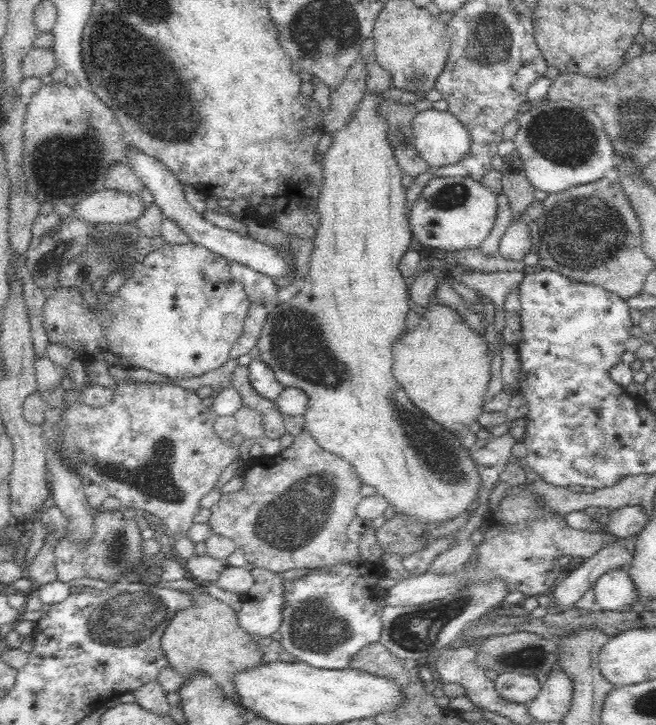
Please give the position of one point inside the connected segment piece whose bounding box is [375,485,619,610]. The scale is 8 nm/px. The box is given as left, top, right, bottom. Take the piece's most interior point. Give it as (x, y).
(525, 538)

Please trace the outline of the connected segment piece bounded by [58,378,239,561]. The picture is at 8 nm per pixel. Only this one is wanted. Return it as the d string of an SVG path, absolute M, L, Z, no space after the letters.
M121 379L116 381L115 387L112 389L113 395L110 404L102 406L100 408L92 408L88 406L83 401L72 402L66 408L64 416L62 416L62 425L64 425L64 430L62 430L62 436L58 438L60 441L60 447L62 447L62 457L64 457L64 463L66 467L74 469L78 476L86 478L86 480L91 480L94 484L101 484L108 491L109 496L114 496L118 498L121 502L121 509L123 510L133 510L136 513L142 513L146 515L151 520L159 521L160 524L165 524L168 534L174 536L176 539L176 546L174 546L174 554L180 555L180 558L188 561L190 558L196 555L194 543L190 538L188 538L188 531L195 525L195 518L198 514L198 510L202 508L200 505L200 500L204 496L208 496L224 469L239 456L238 447L234 445L231 441L223 440L214 432L214 422L218 420L218 415L202 403L202 399L194 392L183 387L172 385L172 384L150 384L150 383L132 383L127 381L127 379Z

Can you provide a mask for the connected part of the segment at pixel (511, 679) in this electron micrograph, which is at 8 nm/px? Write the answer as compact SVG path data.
M506 672L498 675L494 681L494 688L504 700L526 705L538 696L542 688L542 683L538 680L532 675Z

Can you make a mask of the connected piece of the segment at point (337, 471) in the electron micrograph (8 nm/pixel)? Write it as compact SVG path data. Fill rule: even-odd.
M306 428L276 458L262 456L250 461L242 482L241 490L221 493L220 500L209 509L212 515L207 524L214 534L230 538L236 550L244 554L247 563L278 574L288 570L312 571L341 563L353 564L359 560L359 548L350 543L346 531L363 499L359 491L362 486L360 479L351 464L324 452Z

